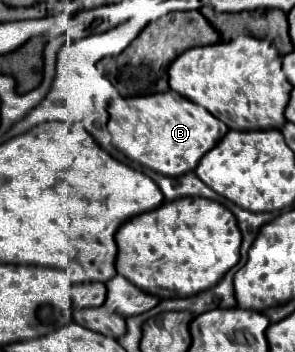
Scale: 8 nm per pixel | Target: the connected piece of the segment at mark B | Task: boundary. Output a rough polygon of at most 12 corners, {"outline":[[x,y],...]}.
{"outline":[[175,91],[115,97],[113,147],[167,177],[229,131]]}

